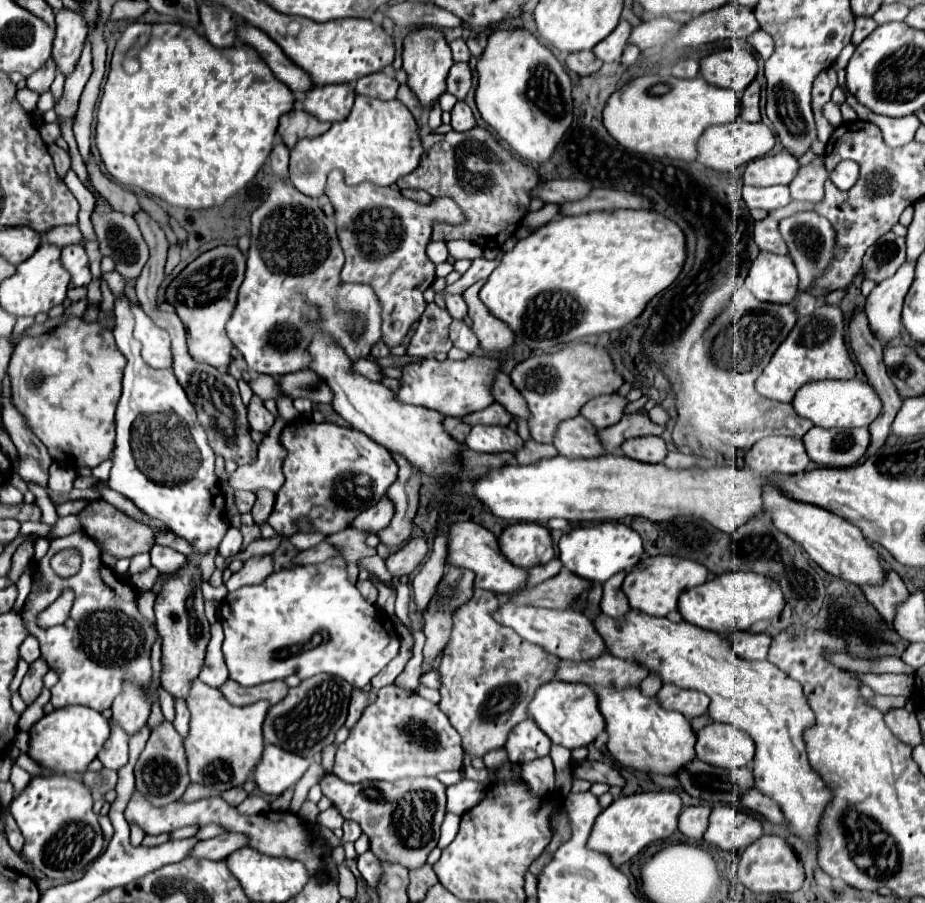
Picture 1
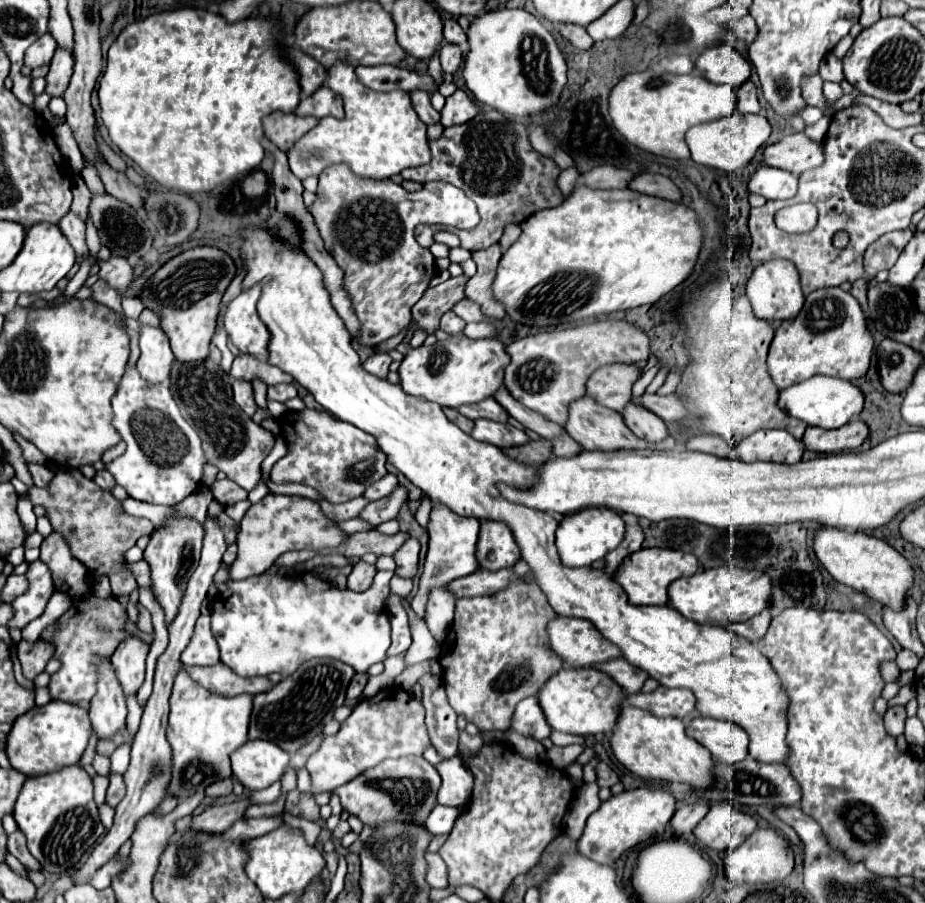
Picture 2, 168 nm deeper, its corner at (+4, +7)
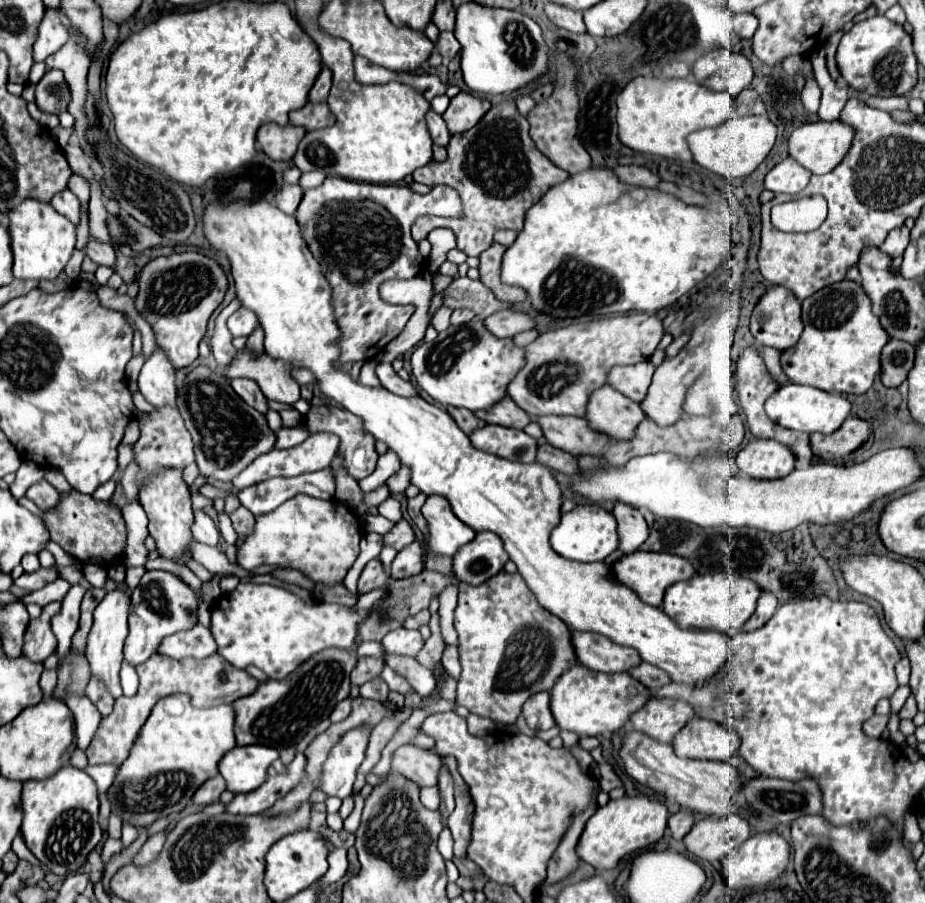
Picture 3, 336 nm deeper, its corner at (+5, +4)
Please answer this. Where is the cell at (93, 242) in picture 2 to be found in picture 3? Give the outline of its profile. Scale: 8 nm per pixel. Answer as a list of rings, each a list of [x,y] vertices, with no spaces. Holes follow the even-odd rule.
[[[71,174],[69,182],[67,182],[67,188],[87,206],[87,202],[89,202],[89,182],[87,182],[83,176]]]

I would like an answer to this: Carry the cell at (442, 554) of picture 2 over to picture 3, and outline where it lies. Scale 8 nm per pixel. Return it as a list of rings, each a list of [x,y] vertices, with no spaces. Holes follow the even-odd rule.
[[[437,494],[427,496],[421,512],[429,522],[431,550],[437,554],[455,556],[461,544],[467,544],[475,538],[475,532],[459,522],[459,518],[455,518],[451,504]]]

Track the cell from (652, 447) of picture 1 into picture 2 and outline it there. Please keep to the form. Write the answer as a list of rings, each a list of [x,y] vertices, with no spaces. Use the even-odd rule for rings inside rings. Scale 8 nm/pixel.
[[[630,401],[622,413],[626,427],[640,439],[648,441],[648,443],[658,443],[662,441],[668,431],[666,425],[662,423],[662,419],[658,419],[654,413],[646,411],[644,407],[636,405],[634,401]]]

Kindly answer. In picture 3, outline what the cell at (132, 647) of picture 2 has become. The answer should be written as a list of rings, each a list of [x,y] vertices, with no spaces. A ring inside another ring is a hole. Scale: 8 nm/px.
[[[149,570],[143,574],[139,586],[131,592],[131,610],[129,610],[129,636],[125,640],[125,660],[133,666],[145,662],[151,654],[157,652],[159,642],[165,636],[171,636],[181,630],[191,630],[197,620],[199,598],[191,586],[187,586],[179,576],[165,570]]]

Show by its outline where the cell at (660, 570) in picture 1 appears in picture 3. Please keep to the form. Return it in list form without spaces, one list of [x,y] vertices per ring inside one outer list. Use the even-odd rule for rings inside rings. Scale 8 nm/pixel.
[[[637,550],[637,552],[621,556],[613,564],[613,572],[615,572],[617,580],[623,586],[631,588],[645,604],[659,606],[661,600],[663,600],[665,588],[669,588],[675,582],[691,578],[695,570],[693,570],[693,566],[691,566],[691,562],[687,558],[681,558],[681,556],[675,556],[675,554],[665,554],[665,552],[643,552],[643,550]]]

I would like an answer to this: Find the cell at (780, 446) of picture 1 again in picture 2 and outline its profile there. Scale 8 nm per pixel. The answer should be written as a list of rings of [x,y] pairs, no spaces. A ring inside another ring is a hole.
[[[756,431],[738,443],[736,453],[744,463],[798,463],[804,453],[804,443],[788,431]]]

